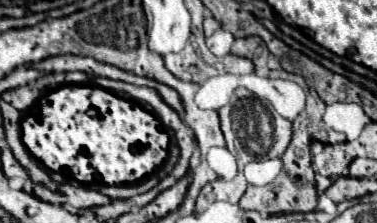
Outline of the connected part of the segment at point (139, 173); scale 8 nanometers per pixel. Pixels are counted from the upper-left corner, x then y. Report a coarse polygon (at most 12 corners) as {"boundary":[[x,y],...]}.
{"boundary":[[65,85],[21,123],[27,151],[83,185],[167,159],[155,115]]}

